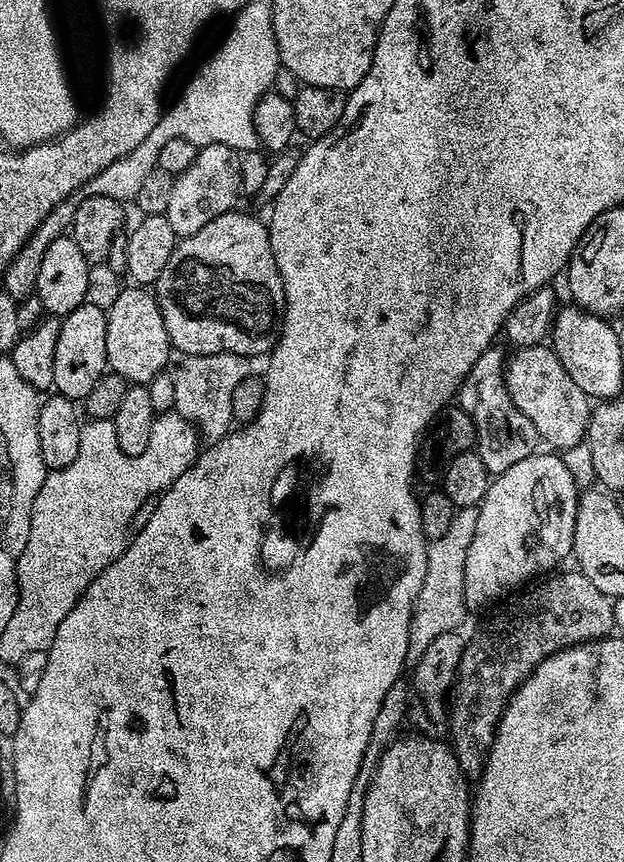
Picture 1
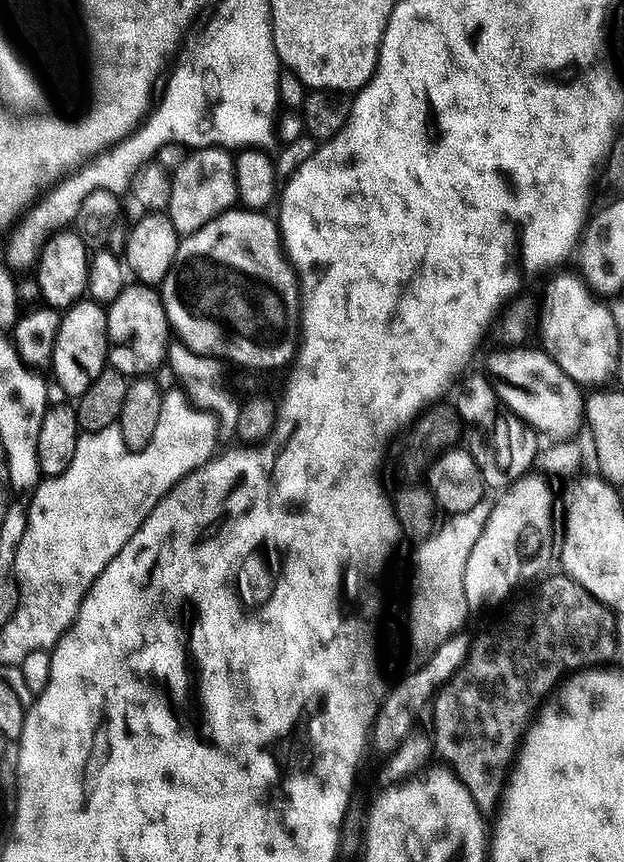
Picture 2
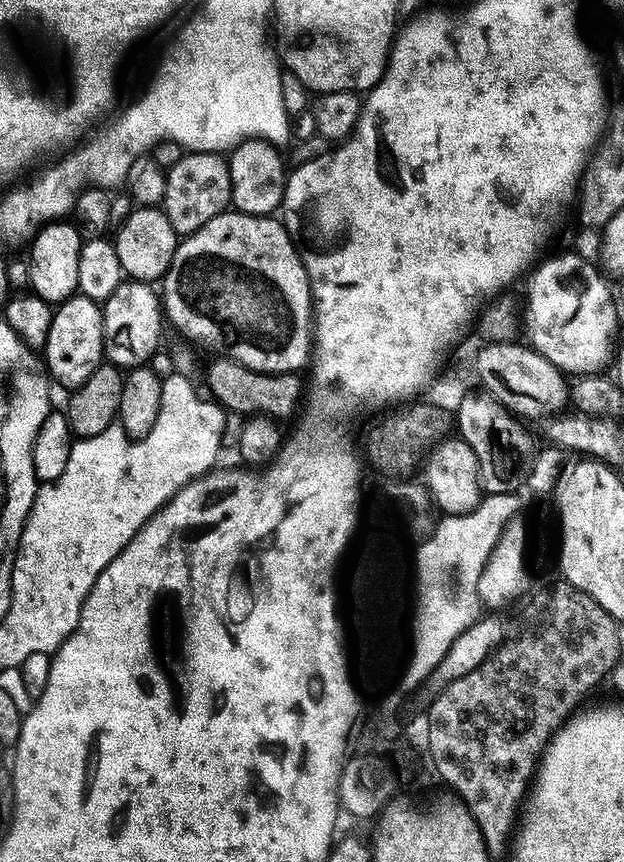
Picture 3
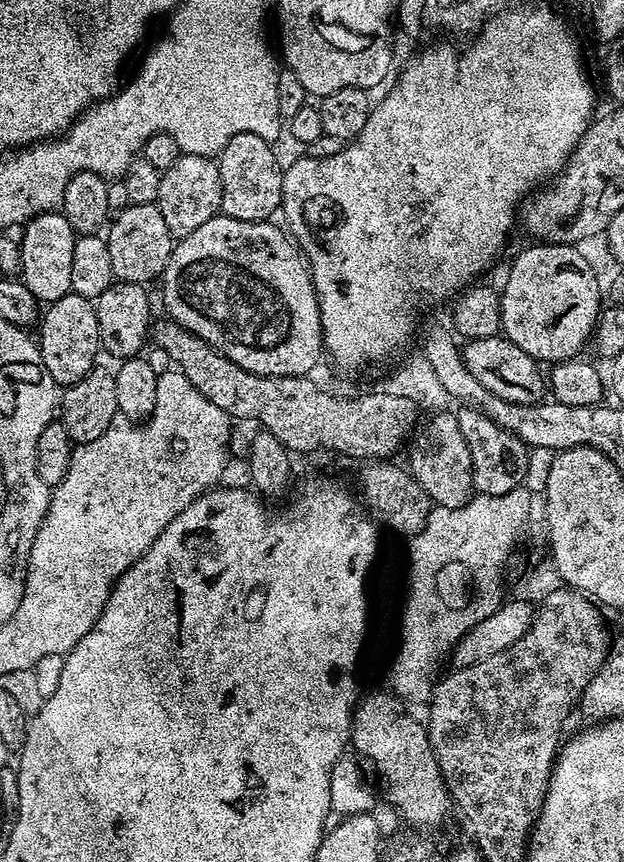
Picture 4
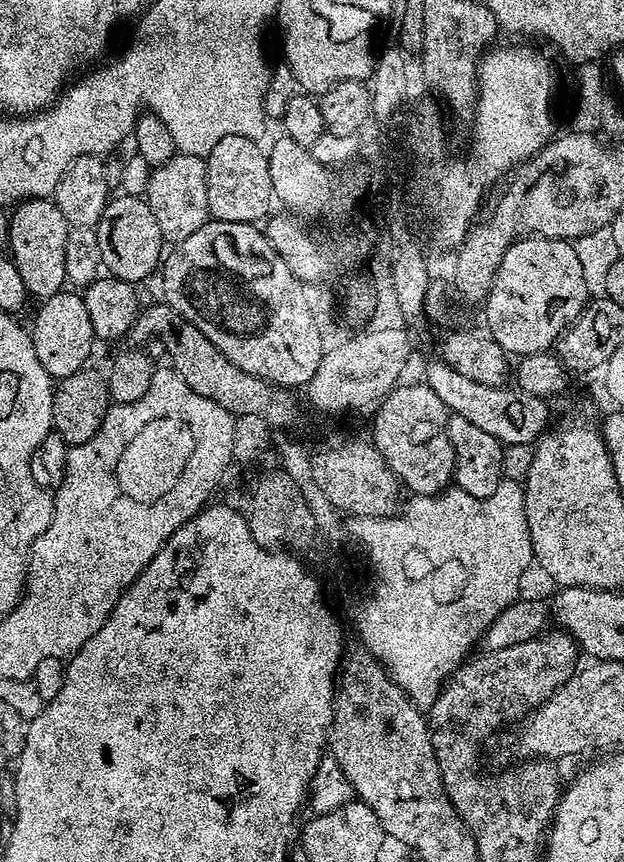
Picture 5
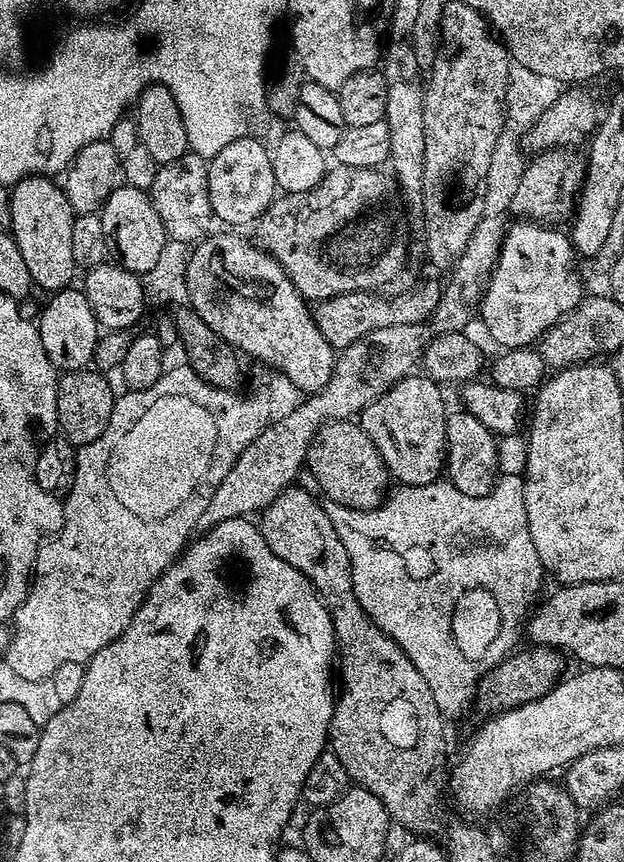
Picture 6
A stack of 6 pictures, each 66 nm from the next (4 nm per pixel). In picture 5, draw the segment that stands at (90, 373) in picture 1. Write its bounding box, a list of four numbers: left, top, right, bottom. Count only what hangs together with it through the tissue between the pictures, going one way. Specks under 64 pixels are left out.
[30,290,94,378]

